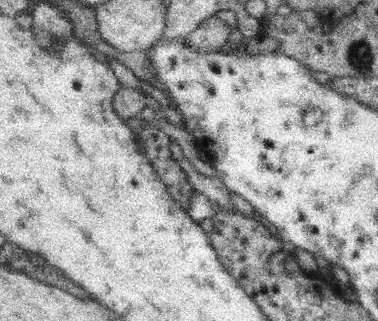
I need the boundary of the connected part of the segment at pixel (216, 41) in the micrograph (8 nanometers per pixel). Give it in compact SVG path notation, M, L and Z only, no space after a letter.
M212 16L208 21L202 22L200 28L188 37L188 44L192 44L200 52L221 50L228 39L232 37L232 27L228 21Z

